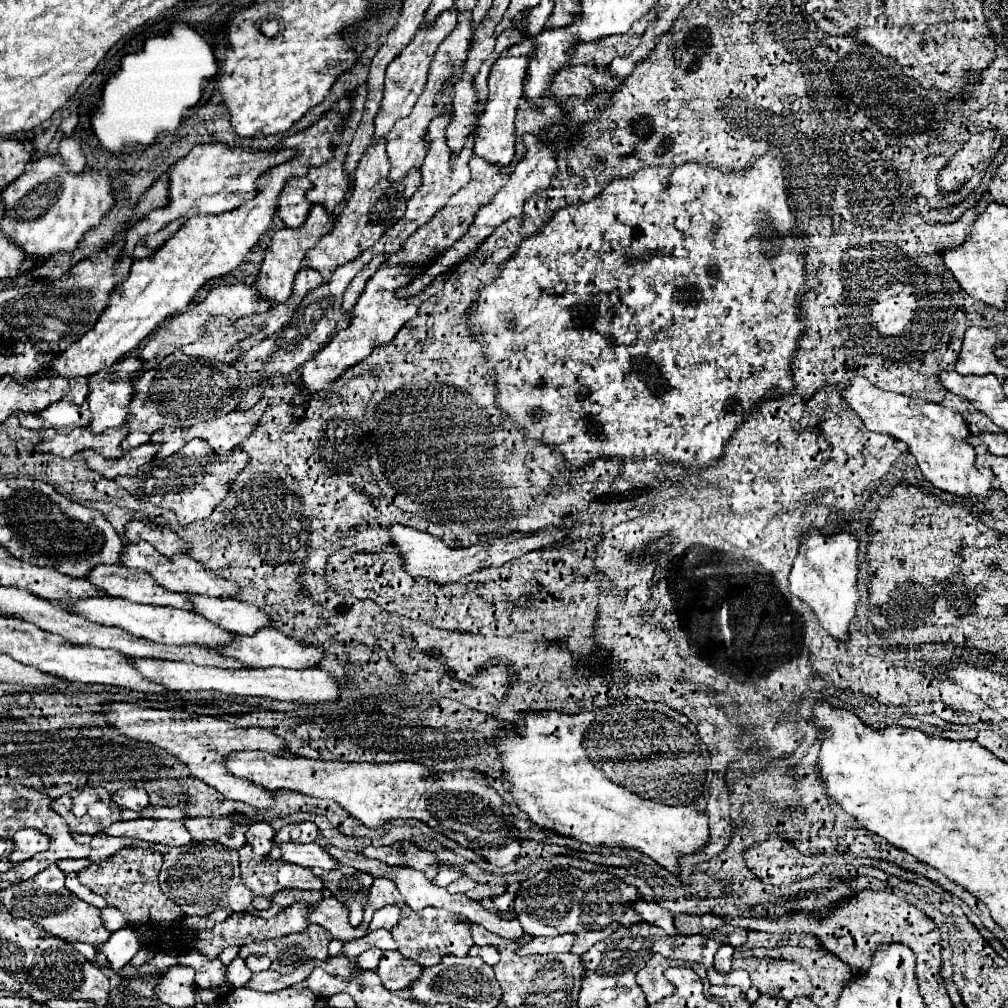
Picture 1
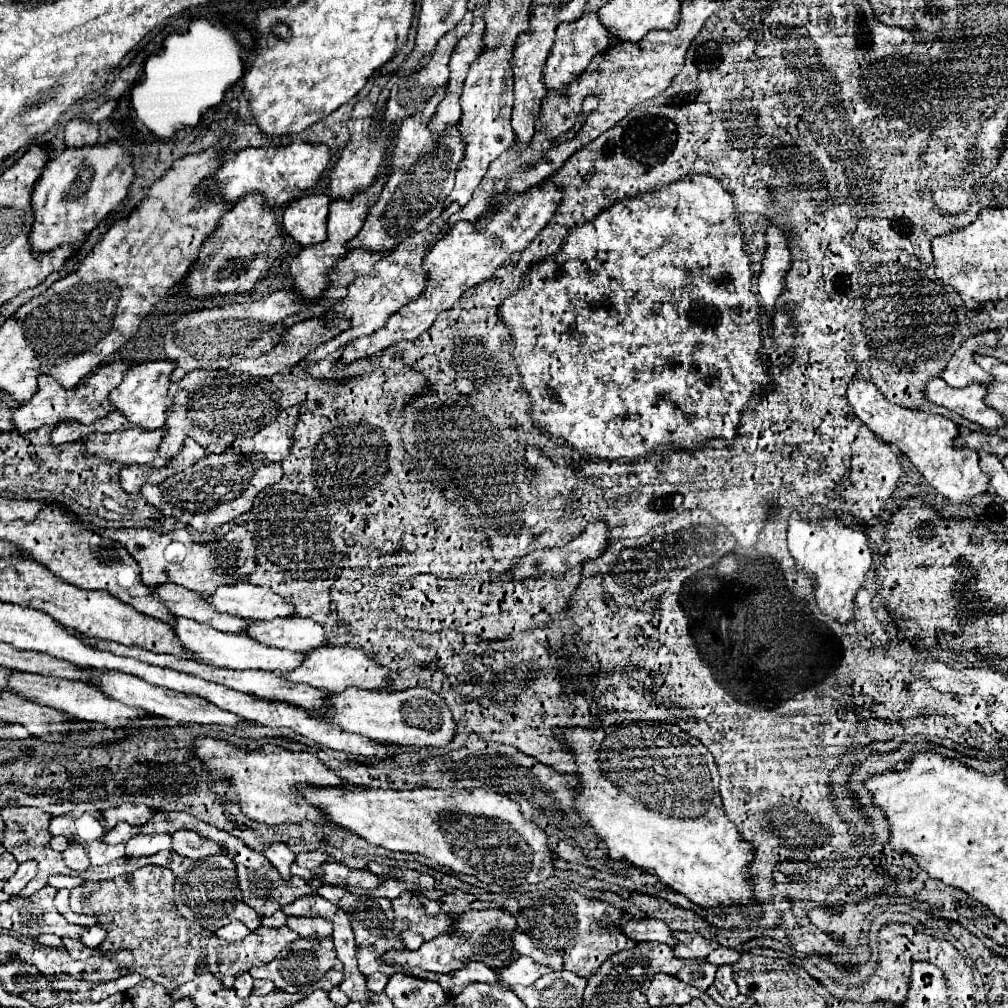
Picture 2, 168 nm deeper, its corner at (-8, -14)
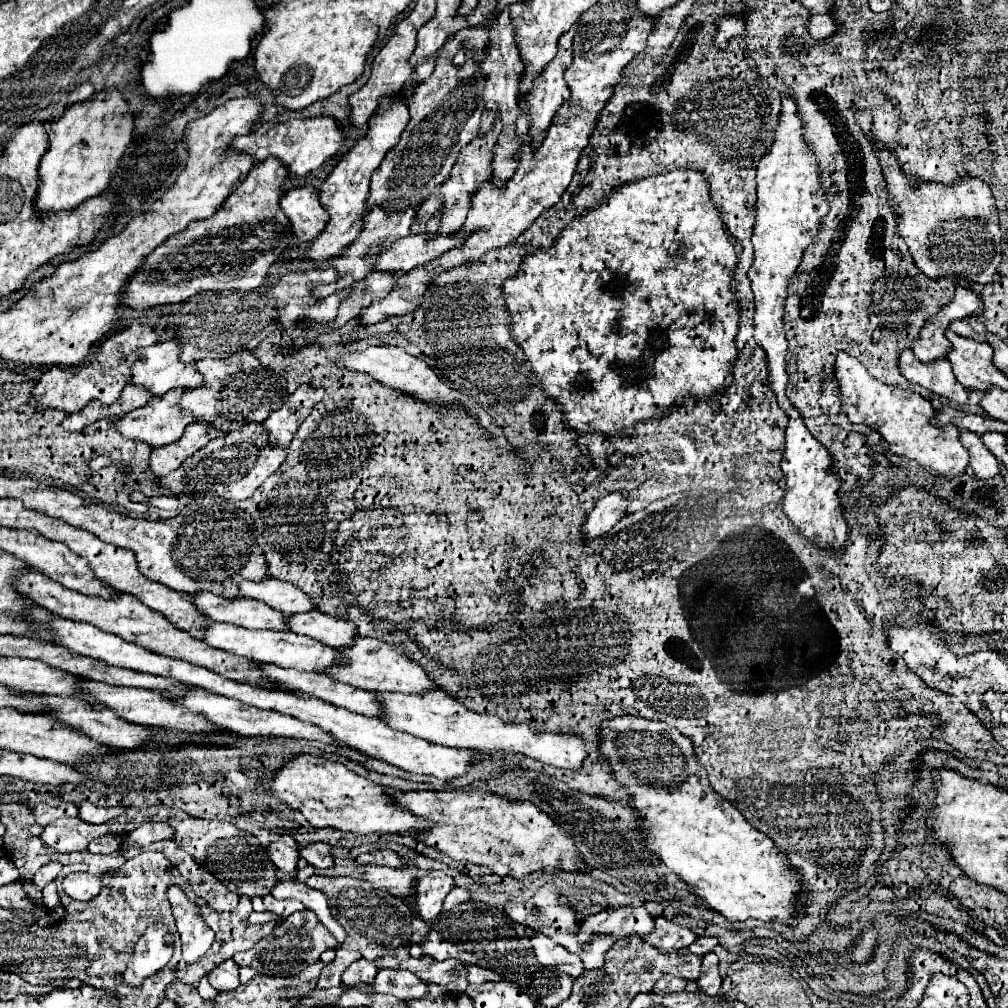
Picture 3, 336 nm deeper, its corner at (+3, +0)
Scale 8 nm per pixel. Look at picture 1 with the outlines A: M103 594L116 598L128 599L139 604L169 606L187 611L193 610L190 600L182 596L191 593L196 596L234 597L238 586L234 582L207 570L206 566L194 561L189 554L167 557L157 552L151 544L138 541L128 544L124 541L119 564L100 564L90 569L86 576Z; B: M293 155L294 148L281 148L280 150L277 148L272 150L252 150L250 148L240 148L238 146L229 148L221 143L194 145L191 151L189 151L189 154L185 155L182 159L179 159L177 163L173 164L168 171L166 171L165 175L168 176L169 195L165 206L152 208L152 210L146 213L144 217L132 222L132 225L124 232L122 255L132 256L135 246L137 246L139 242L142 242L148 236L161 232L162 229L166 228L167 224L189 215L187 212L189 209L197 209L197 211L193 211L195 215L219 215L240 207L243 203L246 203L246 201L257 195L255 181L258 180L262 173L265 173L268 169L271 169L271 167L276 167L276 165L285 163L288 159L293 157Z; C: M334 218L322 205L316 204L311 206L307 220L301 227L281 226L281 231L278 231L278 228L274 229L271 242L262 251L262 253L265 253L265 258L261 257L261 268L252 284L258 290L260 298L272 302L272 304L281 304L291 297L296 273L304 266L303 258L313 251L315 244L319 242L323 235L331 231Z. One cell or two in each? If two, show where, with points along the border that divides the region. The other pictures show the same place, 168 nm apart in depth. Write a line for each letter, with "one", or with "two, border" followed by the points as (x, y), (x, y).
A: two, border (119, 564), (132, 568), (142, 568), (164, 588), (182, 593)
B: one
C: one

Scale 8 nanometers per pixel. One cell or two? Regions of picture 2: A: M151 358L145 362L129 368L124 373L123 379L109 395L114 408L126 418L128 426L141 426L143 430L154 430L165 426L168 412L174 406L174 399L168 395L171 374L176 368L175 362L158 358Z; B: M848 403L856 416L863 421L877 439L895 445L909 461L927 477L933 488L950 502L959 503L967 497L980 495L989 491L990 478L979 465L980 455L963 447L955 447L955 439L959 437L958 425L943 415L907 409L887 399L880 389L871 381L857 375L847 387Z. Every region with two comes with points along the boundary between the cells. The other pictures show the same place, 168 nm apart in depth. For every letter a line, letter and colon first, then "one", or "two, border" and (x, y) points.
A: one
B: one

